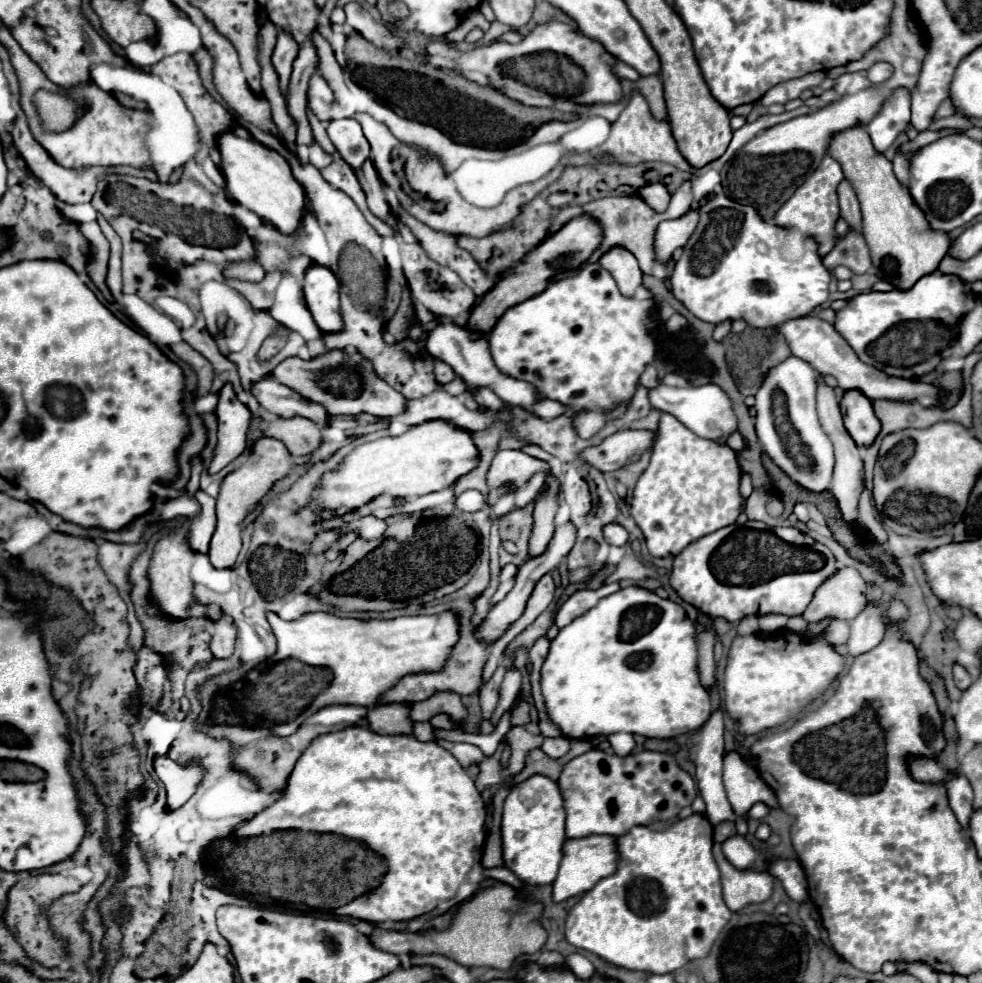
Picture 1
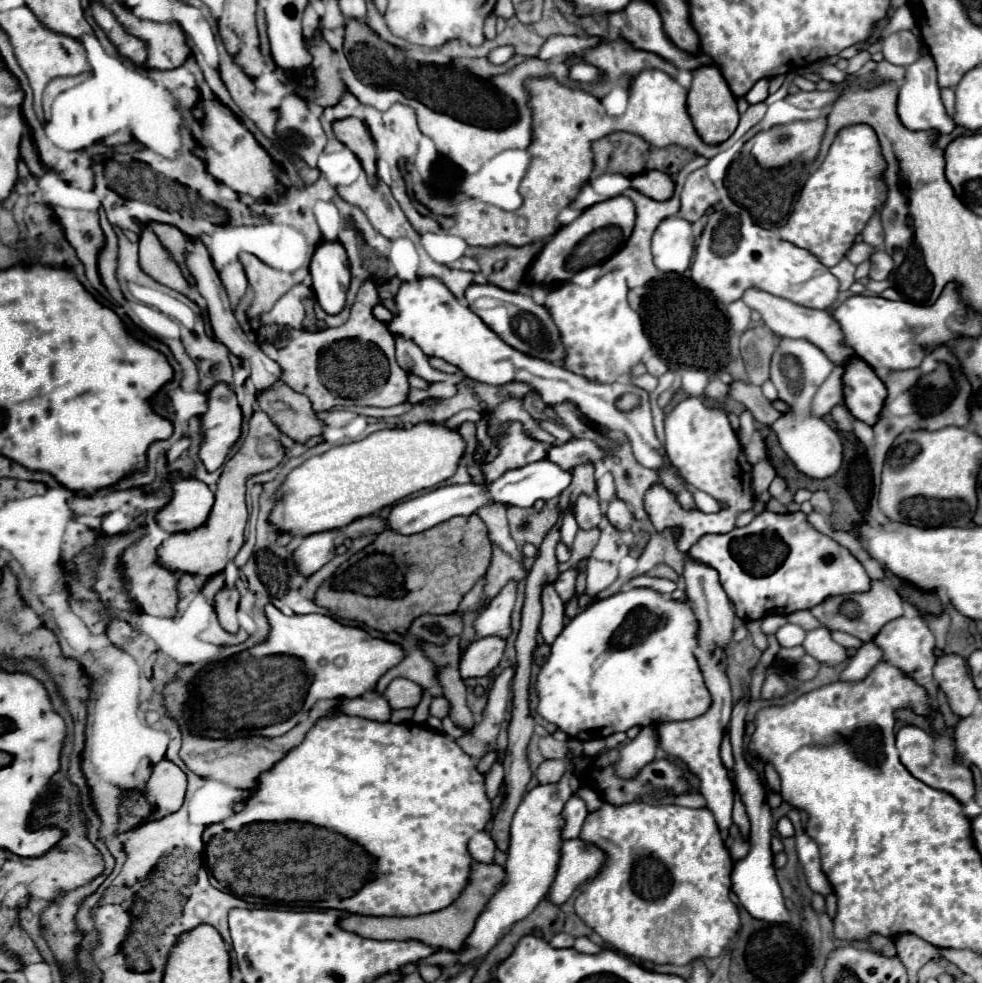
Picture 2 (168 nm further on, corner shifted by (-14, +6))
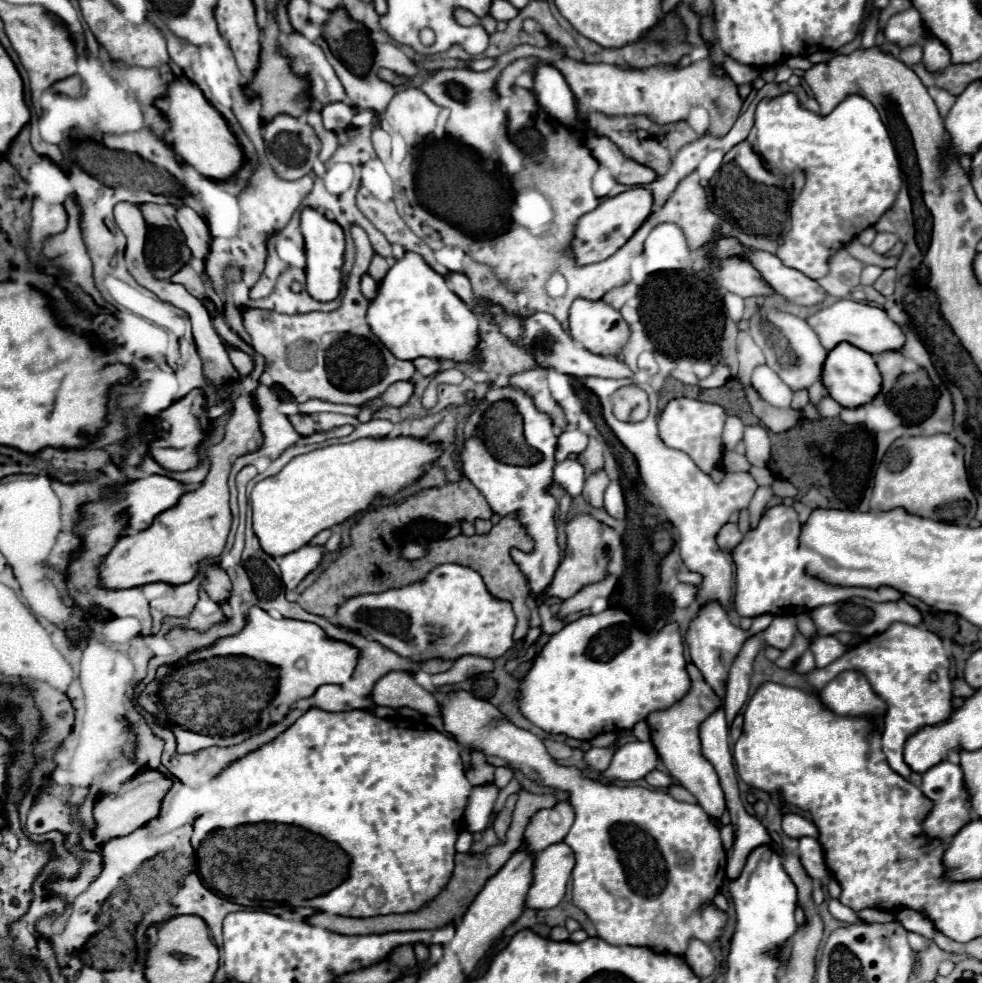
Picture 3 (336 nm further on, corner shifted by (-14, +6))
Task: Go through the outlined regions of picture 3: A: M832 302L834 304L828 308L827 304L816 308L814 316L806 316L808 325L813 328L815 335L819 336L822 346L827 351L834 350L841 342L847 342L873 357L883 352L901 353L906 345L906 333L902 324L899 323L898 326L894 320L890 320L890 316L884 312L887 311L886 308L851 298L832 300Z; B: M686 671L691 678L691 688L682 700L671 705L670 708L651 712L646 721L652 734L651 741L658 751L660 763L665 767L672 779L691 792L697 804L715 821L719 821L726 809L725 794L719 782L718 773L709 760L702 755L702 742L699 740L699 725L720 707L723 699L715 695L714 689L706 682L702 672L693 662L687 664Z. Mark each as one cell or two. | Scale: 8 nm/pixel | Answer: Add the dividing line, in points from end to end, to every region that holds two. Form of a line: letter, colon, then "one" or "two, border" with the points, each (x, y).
A: one
B: one

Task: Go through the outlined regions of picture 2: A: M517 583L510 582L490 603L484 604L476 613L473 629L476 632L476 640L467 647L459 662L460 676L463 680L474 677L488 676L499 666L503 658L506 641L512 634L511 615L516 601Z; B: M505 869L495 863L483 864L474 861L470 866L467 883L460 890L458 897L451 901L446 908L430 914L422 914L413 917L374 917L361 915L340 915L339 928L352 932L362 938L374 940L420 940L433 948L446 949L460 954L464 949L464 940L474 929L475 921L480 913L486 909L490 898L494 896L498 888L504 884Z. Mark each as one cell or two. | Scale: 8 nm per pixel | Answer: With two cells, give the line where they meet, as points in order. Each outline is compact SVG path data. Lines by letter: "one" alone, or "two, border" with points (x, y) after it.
A: two, border (476, 638), (496, 635), (505, 641)
B: one

